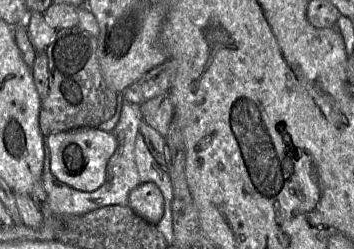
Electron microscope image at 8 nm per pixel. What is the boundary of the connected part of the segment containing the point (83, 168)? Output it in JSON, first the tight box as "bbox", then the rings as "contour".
{"bbox":[46,127,117,192],"contour":[[[95,127],[79,128],[46,136],[52,174],[66,185],[84,192],[98,189],[106,179],[108,160],[117,147],[112,131]]]}

